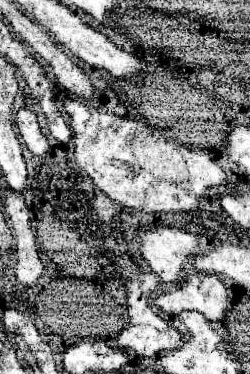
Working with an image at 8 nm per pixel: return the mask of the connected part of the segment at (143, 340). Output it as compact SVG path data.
M126 325L114 339L122 349L132 349L136 355L158 355L162 351L170 351L180 347L180 333L172 327L166 331L158 331L146 325Z

